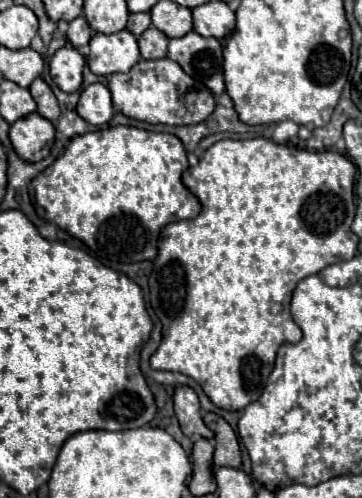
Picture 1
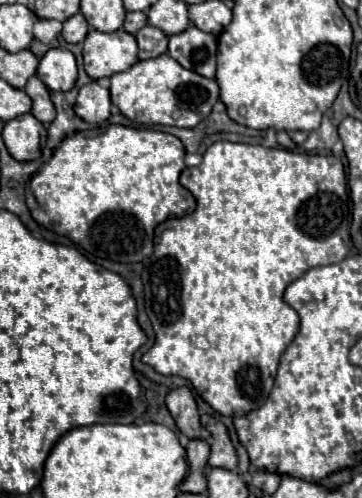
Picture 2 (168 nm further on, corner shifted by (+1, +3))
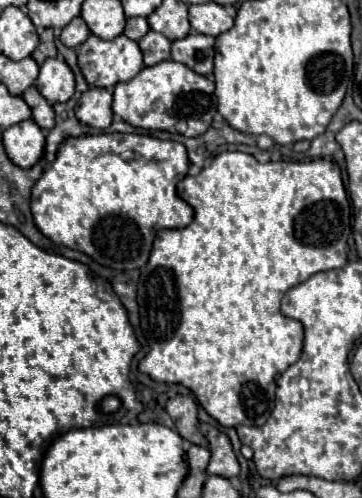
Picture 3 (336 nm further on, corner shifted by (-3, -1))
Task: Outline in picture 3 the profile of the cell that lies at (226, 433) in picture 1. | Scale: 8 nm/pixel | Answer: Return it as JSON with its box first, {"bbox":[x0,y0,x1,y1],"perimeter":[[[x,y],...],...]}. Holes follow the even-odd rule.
{"bbox":[201,424,239,478],"perimeter":[[[201,424],[203,436],[209,440],[209,450],[211,450],[211,462],[207,472],[233,478],[239,474],[239,462],[235,458],[235,452],[231,448],[229,438],[215,426],[211,424]]]}

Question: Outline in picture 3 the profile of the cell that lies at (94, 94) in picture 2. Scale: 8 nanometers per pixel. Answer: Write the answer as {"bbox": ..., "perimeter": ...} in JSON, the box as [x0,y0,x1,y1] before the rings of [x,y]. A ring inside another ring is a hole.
{"bbox":[75,88,113,130],"perimeter":[[[89,88],[79,98],[79,106],[77,106],[75,114],[83,124],[105,130],[111,124],[111,118],[113,118],[111,102],[113,102],[113,96],[111,96],[109,90]]]}

